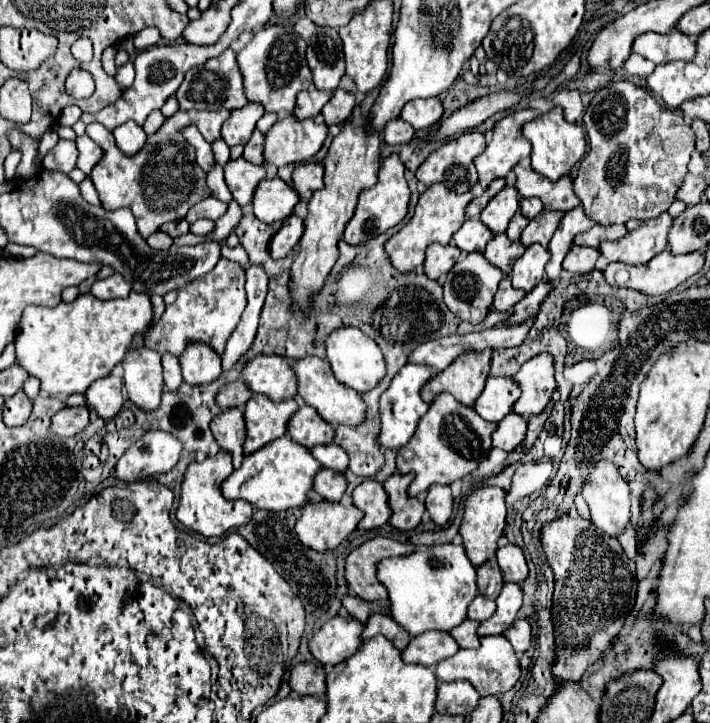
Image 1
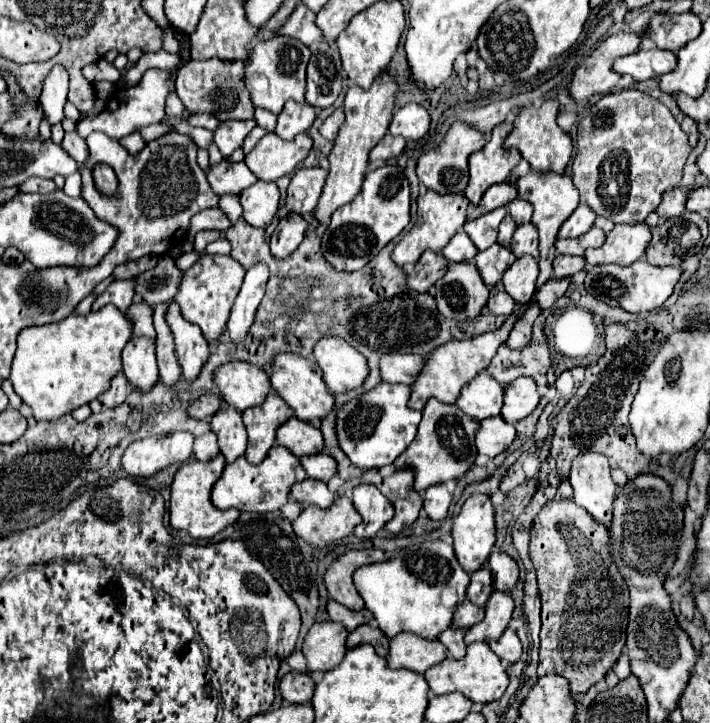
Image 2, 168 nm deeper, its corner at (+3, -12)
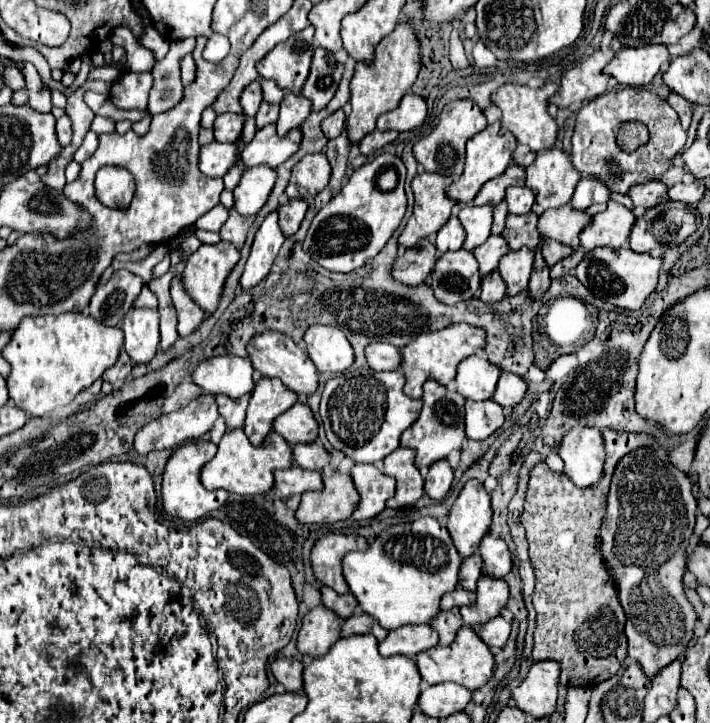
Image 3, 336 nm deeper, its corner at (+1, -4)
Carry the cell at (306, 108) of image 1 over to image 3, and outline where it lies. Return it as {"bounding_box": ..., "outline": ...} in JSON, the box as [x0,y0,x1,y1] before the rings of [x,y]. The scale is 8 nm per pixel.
{"bounding_box":[278,92,312,136],"outline":[[[288,92],[280,102],[280,116],[278,116],[278,134],[286,136],[290,130],[300,128],[302,122],[312,112],[312,102],[306,100],[302,94]]]}

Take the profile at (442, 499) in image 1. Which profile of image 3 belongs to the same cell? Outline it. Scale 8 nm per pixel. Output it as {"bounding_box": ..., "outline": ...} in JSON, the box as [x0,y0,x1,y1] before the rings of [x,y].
{"bounding_box":[424,460,452,502],"outline":[[[440,460],[438,464],[430,466],[424,490],[434,502],[440,502],[448,494],[450,484],[452,484],[452,468],[448,460]]]}

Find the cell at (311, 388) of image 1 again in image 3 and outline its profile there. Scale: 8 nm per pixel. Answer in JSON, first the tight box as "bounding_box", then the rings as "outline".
{"bounding_box":[248,332,318,396],"outline":[[[262,332],[260,336],[256,336],[250,342],[248,354],[250,354],[254,368],[258,372],[262,372],[262,376],[280,378],[282,384],[286,388],[290,388],[292,392],[312,396],[318,390],[318,370],[316,370],[316,366],[312,364],[308,352],[300,344],[296,344],[290,336],[284,336],[280,332]]]}

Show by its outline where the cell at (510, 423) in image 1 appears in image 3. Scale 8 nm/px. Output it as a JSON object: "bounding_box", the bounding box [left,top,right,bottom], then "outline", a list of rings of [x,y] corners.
{"bounding_box":[466,400,504,440],"outline":[[[466,400],[466,436],[470,440],[486,440],[504,424],[502,408],[494,400]]]}

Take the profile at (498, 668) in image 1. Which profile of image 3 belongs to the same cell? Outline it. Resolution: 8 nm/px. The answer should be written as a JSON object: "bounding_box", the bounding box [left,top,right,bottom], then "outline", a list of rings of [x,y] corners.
{"bounding_box":[416,626,496,692],"outline":[[[462,626],[462,632],[458,632],[454,644],[450,644],[450,646],[434,646],[434,648],[418,654],[416,656],[416,666],[420,670],[422,680],[430,678],[430,680],[424,680],[428,684],[454,682],[454,684],[460,684],[460,686],[474,692],[474,690],[482,688],[494,676],[496,660],[494,660],[494,654],[490,652],[490,648],[486,648],[484,640],[476,632],[472,632],[470,628]]]}

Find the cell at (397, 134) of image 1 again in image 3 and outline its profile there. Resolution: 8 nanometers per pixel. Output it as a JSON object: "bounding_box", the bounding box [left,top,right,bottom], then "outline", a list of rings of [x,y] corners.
{"bounding_box":[358,130,398,156],"outline":[[[374,130],[374,132],[366,134],[358,146],[364,156],[374,156],[378,150],[382,150],[386,144],[392,144],[396,138],[398,138],[398,132],[394,132],[394,130],[386,130],[386,132]]]}

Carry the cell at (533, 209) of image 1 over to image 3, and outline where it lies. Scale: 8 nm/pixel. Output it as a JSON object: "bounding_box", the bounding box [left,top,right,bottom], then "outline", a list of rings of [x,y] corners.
{"bounding_box":[506,188,534,214],"outline":[[[508,188],[506,192],[506,202],[508,202],[508,212],[510,214],[526,214],[532,210],[534,204],[534,192],[530,188]]]}

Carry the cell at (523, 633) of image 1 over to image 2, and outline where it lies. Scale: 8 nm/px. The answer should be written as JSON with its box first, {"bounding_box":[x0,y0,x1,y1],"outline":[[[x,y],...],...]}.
{"bounding_box":[488,628,522,664],"outline":[[[506,628],[504,634],[500,636],[500,640],[496,640],[496,642],[490,640],[488,646],[504,664],[516,662],[522,654],[522,644],[520,644],[520,640],[512,628]]]}

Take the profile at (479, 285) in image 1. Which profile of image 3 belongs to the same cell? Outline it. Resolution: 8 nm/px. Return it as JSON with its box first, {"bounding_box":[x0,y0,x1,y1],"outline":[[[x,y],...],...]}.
{"bounding_box":[432,250,480,304],"outline":[[[456,250],[438,258],[432,272],[432,290],[442,304],[458,304],[478,296],[480,272],[472,252]]]}

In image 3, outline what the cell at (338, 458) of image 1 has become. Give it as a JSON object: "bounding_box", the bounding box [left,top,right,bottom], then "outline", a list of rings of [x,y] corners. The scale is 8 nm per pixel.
{"bounding_box":[292,442,332,472],"outline":[[[320,442],[294,446],[292,452],[294,452],[294,462],[298,466],[302,466],[304,470],[314,470],[314,472],[322,472],[332,458],[330,452]]]}

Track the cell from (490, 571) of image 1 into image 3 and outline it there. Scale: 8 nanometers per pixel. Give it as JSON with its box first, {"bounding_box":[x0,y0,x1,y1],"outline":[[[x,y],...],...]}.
{"bounding_box":[460,552,482,592],"outline":[[[474,552],[474,556],[464,558],[462,562],[462,572],[460,572],[460,586],[464,590],[476,592],[478,586],[478,578],[482,576],[482,558],[478,552]]]}

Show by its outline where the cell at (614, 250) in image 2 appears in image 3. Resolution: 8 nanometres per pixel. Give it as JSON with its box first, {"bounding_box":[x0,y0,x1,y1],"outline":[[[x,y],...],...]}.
{"bounding_box":[580,200,636,252],"outline":[[[608,200],[608,208],[594,216],[590,228],[584,228],[580,236],[580,246],[588,252],[602,246],[614,250],[628,248],[628,240],[634,224],[636,224],[636,216],[632,210],[628,210],[620,202]]]}

